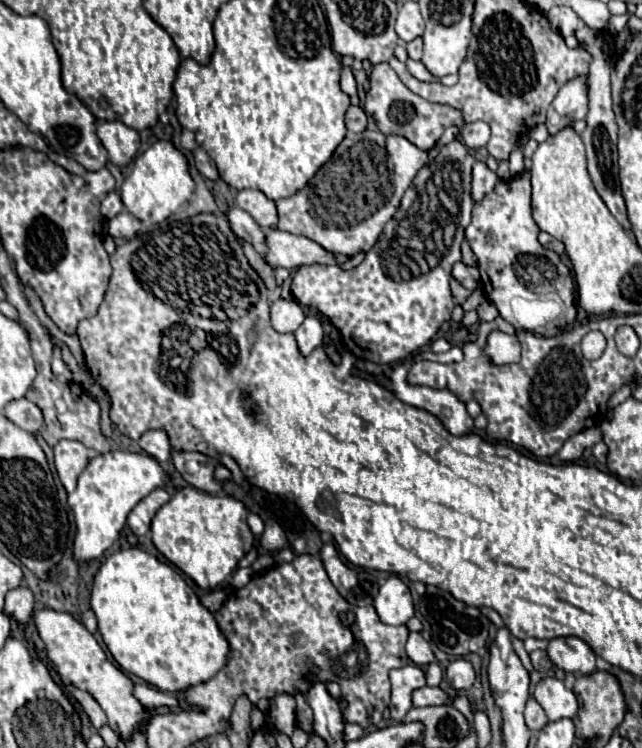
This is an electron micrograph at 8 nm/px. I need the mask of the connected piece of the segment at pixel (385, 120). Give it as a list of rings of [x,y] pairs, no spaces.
[[[387,62],[373,66],[369,80],[371,80],[371,90],[367,92],[365,112],[373,116],[373,120],[377,122],[377,128],[381,132],[399,134],[421,150],[431,150],[435,146],[435,142],[441,138],[445,126],[457,124],[457,120],[461,118],[461,112],[457,112],[455,108],[427,102],[421,96],[413,94],[409,88],[405,88],[405,84],[399,80],[395,70]]]

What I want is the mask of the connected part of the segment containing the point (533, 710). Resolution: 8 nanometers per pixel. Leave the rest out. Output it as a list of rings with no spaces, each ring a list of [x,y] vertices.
[[[535,698],[527,700],[527,706],[525,706],[525,724],[527,724],[529,730],[541,730],[547,724],[545,710],[537,704]]]

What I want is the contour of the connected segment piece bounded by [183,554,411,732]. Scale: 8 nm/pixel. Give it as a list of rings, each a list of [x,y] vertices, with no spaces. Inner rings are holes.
[[[309,554],[295,556],[293,562],[289,564],[273,566],[269,572],[261,576],[253,576],[245,588],[235,590],[227,598],[221,610],[215,612],[215,620],[229,642],[227,664],[211,680],[187,688],[183,692],[183,702],[199,710],[207,710],[209,706],[215,706],[221,732],[229,722],[229,714],[237,696],[247,694],[249,700],[257,704],[257,700],[273,698],[275,694],[281,692],[295,694],[295,688],[299,692],[305,692],[305,688],[309,688],[309,676],[317,676],[317,680],[321,682],[337,682],[341,686],[341,692],[349,702],[343,714],[347,722],[357,722],[363,728],[375,726],[381,722],[383,710],[389,706],[389,696],[391,696],[389,670],[401,668],[411,662],[409,656],[405,654],[405,644],[409,636],[407,626],[381,624],[373,606],[357,608],[347,604],[333,588],[319,556],[309,556]],[[347,612],[349,618],[353,614],[353,624],[341,622],[341,614]]]

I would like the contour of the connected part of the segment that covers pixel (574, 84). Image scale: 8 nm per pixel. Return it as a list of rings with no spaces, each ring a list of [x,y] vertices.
[[[581,76],[565,84],[565,88],[561,88],[557,98],[549,106],[545,126],[549,134],[557,134],[559,130],[567,128],[573,120],[585,118],[585,112],[587,112],[587,84],[585,78]]]

